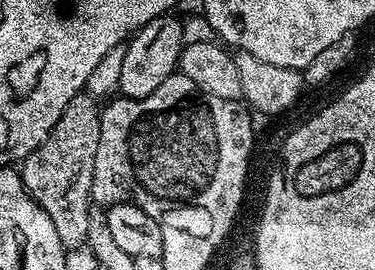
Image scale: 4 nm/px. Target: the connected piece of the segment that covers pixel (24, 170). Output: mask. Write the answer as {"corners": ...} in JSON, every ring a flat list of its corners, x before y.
{"corners":[[81,93,69,101,65,113,53,125,49,137,33,153,29,153,21,161,21,174,25,189,45,209,49,215,49,221,53,221,53,229,57,231,57,237,63,242,64,248,71,247,82,248,87,242,87,233,89,231,89,213,93,209,93,200,91,198,91,186,93,185,93,165,97,161,97,141,101,137,101,114,100,104,94,95]]}

